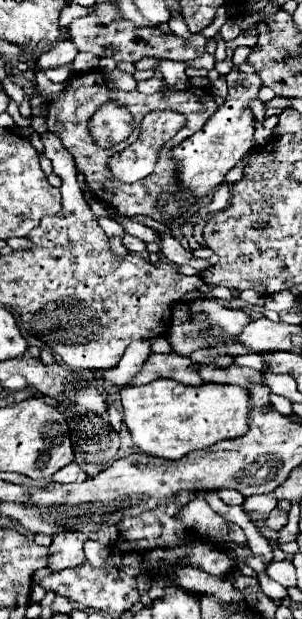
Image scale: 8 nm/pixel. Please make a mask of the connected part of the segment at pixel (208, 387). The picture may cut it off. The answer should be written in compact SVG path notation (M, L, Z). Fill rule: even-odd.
M155 379L147 385L121 389L123 419L141 453L161 459L181 459L189 451L211 447L217 441L247 433L249 391L233 385L203 383L199 387Z

